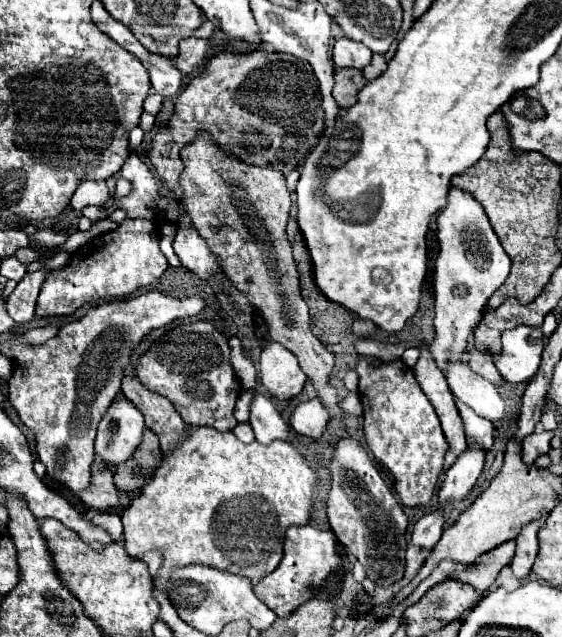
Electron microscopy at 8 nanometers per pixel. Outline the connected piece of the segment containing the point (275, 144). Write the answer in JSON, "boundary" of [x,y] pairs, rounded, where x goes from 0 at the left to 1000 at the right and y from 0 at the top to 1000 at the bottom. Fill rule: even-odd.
{"boundary":[[[457,77],[447,83],[379,86],[365,108],[319,146],[311,174],[301,193],[272,215],[258,234],[276,262],[286,297],[283,319],[308,347],[319,347],[326,325],[319,325],[319,275],[326,272],[322,234],[343,224],[358,209],[375,212],[397,237],[432,250],[447,259],[482,259],[511,275],[525,265],[560,231],[578,203],[578,174],[571,168],[568,127],[546,96],[507,83],[482,83]]]}

